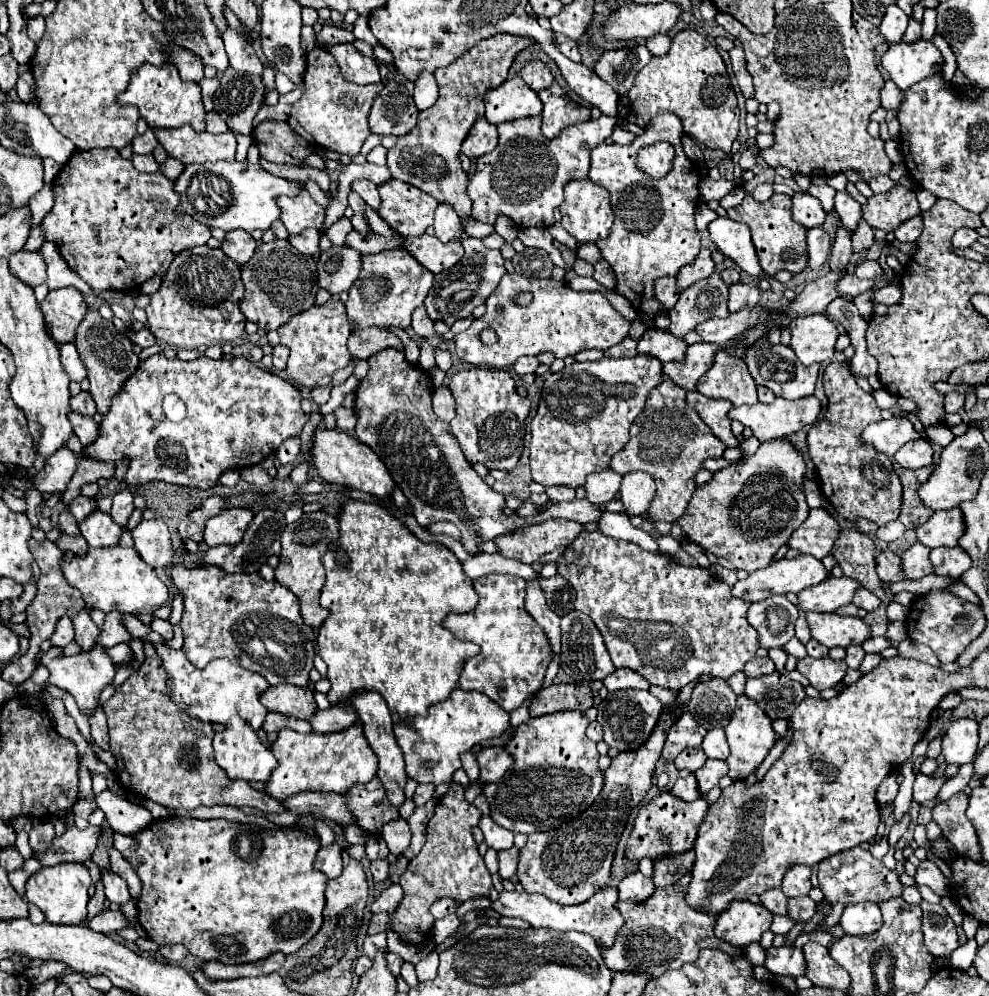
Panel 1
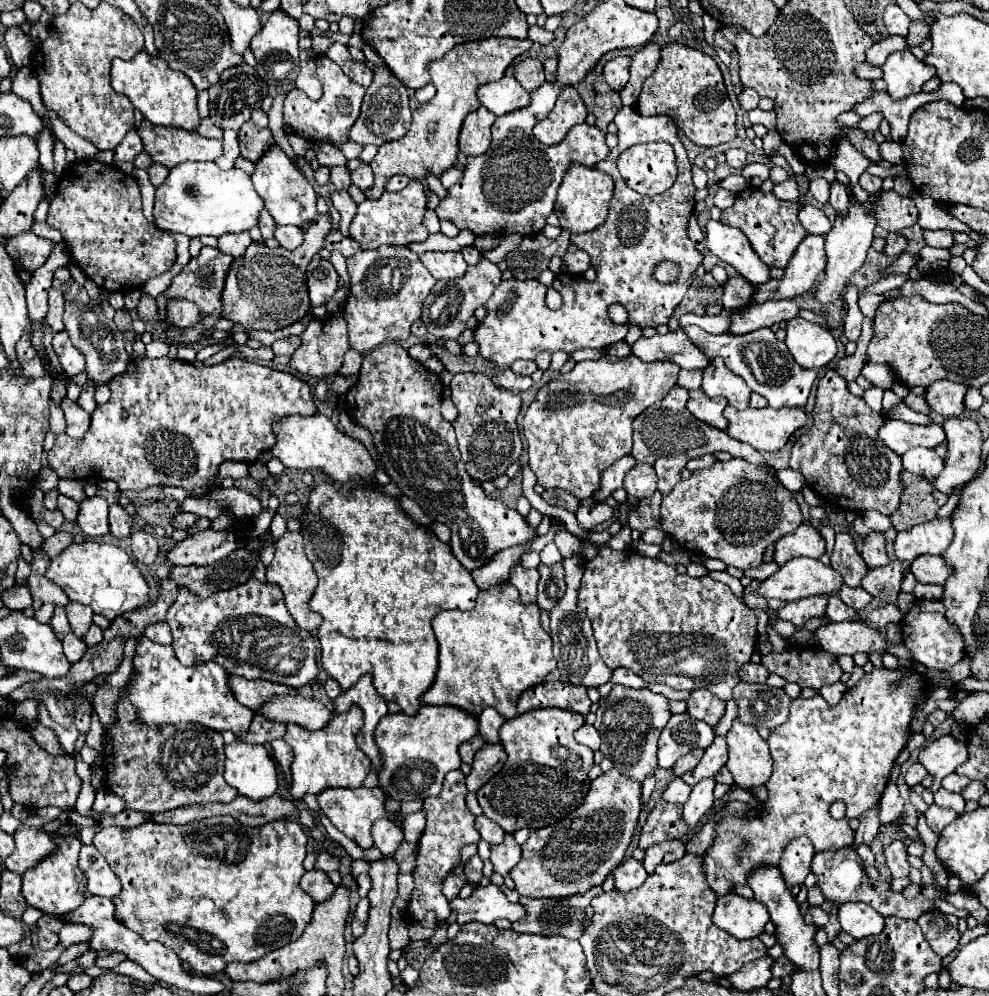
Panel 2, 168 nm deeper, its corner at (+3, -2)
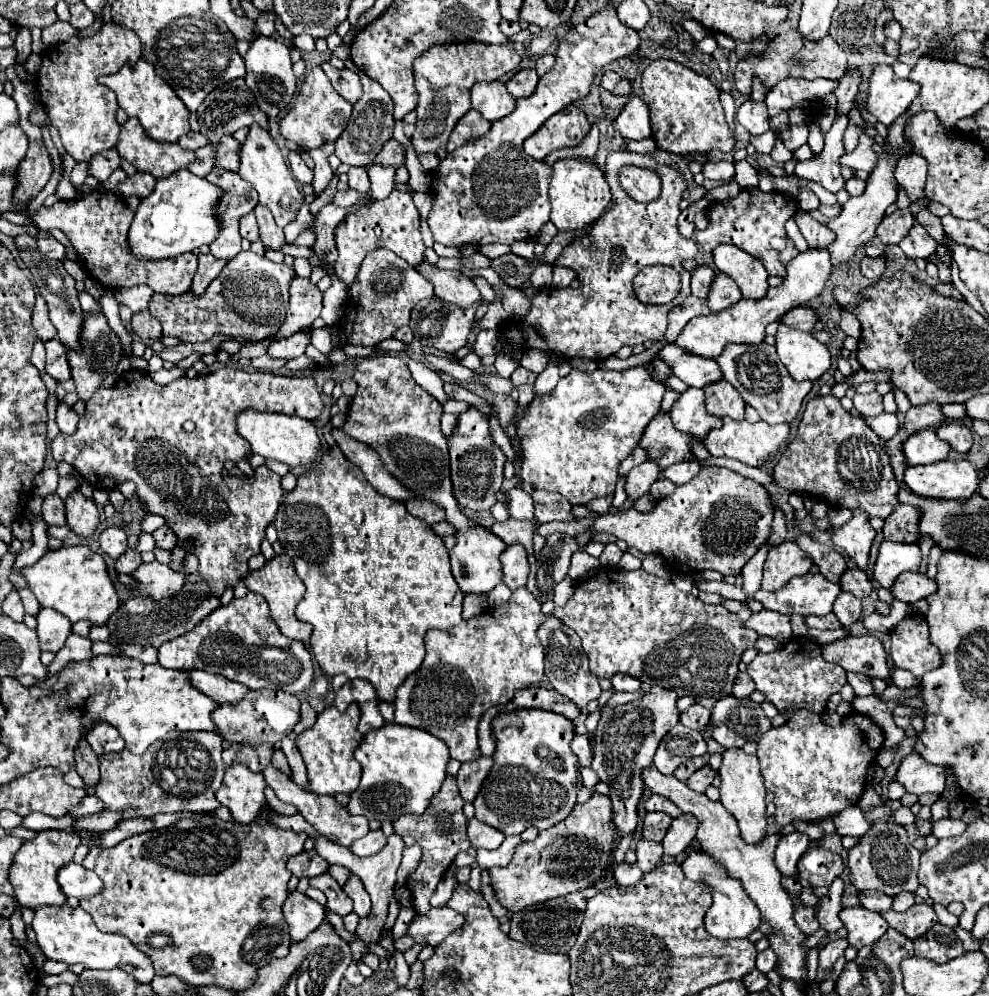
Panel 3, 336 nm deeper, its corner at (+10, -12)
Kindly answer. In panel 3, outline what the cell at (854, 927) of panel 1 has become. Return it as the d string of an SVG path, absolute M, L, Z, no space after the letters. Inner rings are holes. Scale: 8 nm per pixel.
M865 907L841 909L839 919L843 921L843 925L847 929L849 945L853 945L857 949L875 943L889 929L889 925L885 923L885 919L879 913L869 911Z

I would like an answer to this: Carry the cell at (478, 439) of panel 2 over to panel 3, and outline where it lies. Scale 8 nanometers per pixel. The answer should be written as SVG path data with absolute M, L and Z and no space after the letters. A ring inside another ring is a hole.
M469 405L469 409L459 415L453 433L447 437L449 455L451 455L453 495L457 497L461 509L471 509L471 511L491 509L495 503L495 493L503 483L503 465L507 457L503 449L493 441L489 419L491 417L481 413L475 405Z

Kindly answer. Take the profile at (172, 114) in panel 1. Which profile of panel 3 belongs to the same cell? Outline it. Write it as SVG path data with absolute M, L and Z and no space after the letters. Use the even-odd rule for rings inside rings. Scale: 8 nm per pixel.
M139 59L135 65L123 65L117 73L105 75L99 79L101 85L107 85L111 91L117 95L119 107L129 115L137 117L145 129L145 133L155 139L155 141L177 141L179 137L187 135L191 131L189 127L189 109L183 107L181 99L177 99L177 93L155 75L153 67L145 61Z

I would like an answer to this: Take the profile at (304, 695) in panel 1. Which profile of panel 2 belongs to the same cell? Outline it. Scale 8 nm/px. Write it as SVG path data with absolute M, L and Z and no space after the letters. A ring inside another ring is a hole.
M230 675L228 679L230 679L228 685L232 685L232 693L234 693L236 701L240 701L242 705L246 705L250 709L258 709L262 703L266 703L274 695L296 693L296 689L292 689L292 687L272 683L272 681L264 681L264 679L252 681L252 679L236 677L236 675Z

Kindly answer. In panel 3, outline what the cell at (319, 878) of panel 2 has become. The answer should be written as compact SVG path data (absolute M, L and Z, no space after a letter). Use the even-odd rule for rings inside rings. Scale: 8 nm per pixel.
M293 891L285 901L285 919L289 923L293 941L297 943L303 941L311 931L315 931L323 923L325 909L305 893Z

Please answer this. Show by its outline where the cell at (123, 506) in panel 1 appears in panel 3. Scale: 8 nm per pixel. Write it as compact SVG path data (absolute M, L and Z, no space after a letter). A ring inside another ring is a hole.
M107 527L107 529L101 533L99 543L101 543L101 549L103 549L109 557L117 559L117 557L127 549L127 535L125 535L125 531L119 529L119 527Z

